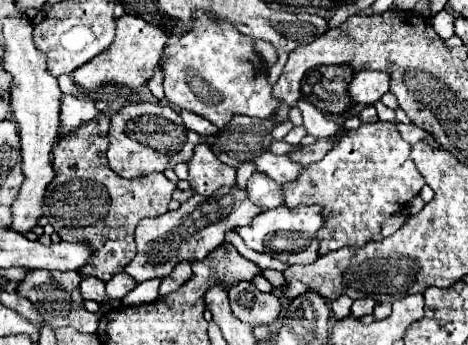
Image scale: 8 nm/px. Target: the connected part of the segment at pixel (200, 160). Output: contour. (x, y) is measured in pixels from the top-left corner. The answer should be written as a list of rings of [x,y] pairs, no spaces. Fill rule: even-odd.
[[[201,144],[195,148],[195,156],[189,160],[189,184],[191,188],[201,194],[201,196],[213,196],[213,192],[217,188],[223,188],[223,186],[235,186],[235,168],[223,164],[207,144]]]

